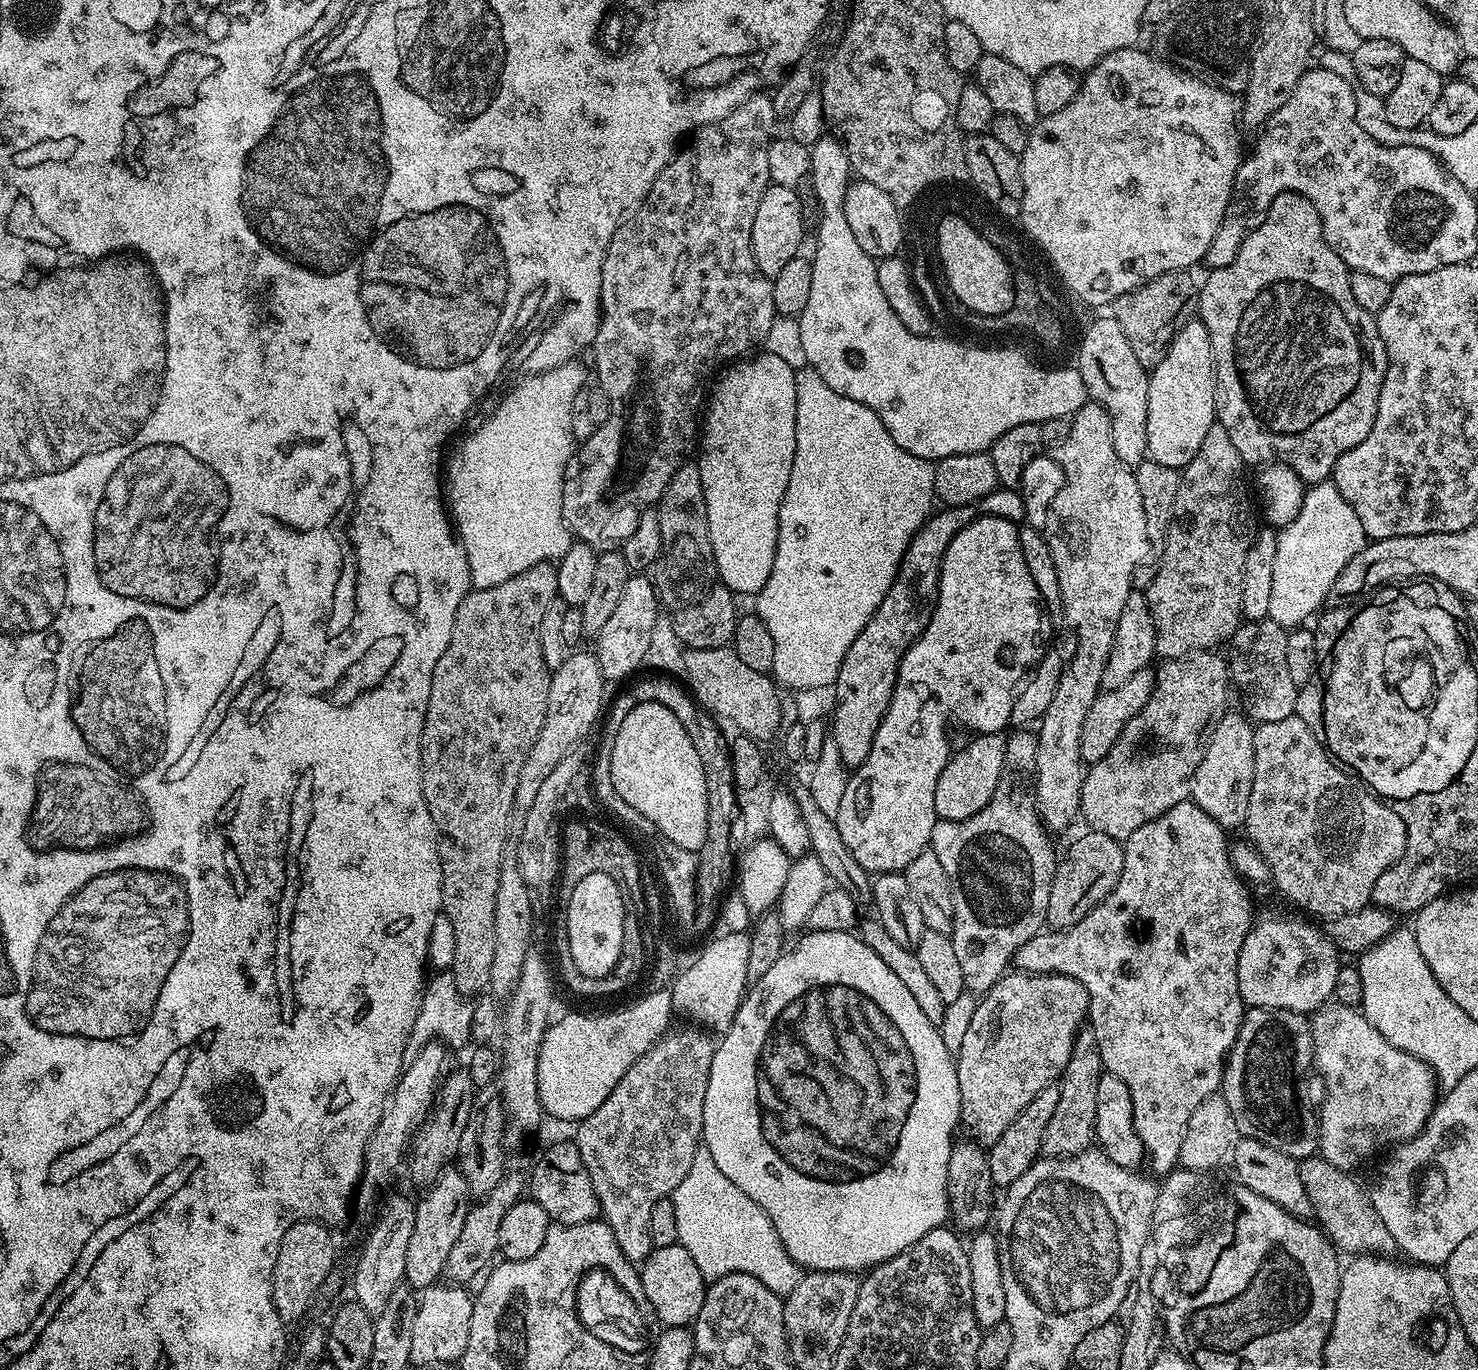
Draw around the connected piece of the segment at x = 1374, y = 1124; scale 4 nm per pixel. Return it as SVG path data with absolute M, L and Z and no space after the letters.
M1329 1002L1311 1013L1310 1023L1312 1060L1324 1079L1325 1092L1324 1105L1320 1108L1320 1128L1318 1124L1318 1152L1326 1162L1338 1166L1343 1172L1355 1173L1359 1164L1366 1163L1383 1148L1388 1150L1413 1140L1423 1130L1438 1103L1436 1073L1425 1060L1386 1042L1360 1008Z

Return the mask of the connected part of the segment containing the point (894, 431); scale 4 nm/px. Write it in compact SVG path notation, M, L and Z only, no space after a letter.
M822 135L810 148L812 172L820 175L816 180L816 196L824 213L816 228L816 257L810 261L810 298L798 318L807 367L814 369L830 390L854 398L854 402L862 402L862 406L870 406L902 450L929 462L954 454L988 452L992 444L998 442L1006 430L1014 430L1014 426L1041 425L1048 419L1075 416L1090 400L1086 382L1082 382L1082 374L1075 366L1035 373L1024 361L1010 358L1010 354L972 353L957 344L936 344L936 340L916 340L916 336L908 336L906 326L902 326L898 314L890 310L890 302L886 302L886 294L882 294L882 286L878 286L877 261L858 246L858 238L854 238L846 222L844 195L850 180L848 155L843 143L832 136Z

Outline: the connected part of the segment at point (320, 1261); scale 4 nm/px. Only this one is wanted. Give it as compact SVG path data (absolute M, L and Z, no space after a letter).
M299 1220L284 1232L282 1246L278 1246L278 1262L274 1262L272 1301L281 1316L289 1321L298 1319L311 1306L312 1295L315 1297L324 1279L333 1275L336 1244L328 1232L331 1231L319 1220Z

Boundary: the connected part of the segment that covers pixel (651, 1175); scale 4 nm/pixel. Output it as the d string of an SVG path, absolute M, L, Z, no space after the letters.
M688 1026L685 1032L669 1031L646 1050L626 1070L626 1074L622 1074L618 1086L610 1090L610 1098L606 1098L594 1114L575 1125L574 1143L582 1154L590 1182L594 1182L602 1219L610 1226L622 1254L626 1254L629 1262L642 1262L652 1252L650 1210L654 1210L654 1202L671 1197L678 1182L686 1178L690 1162L694 1162L694 1154L702 1146L704 1099L710 1082L710 1062L715 1053L716 1044L707 1031L692 1026Z

